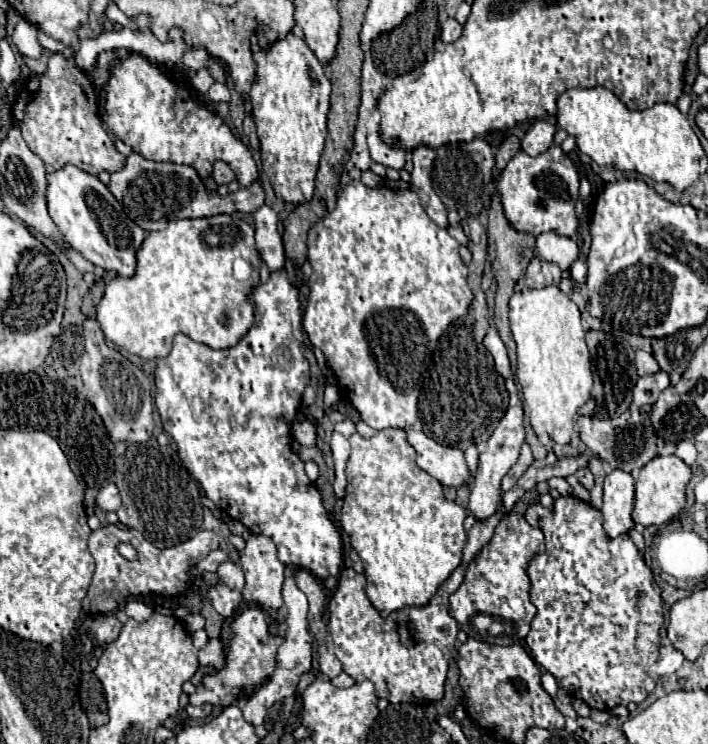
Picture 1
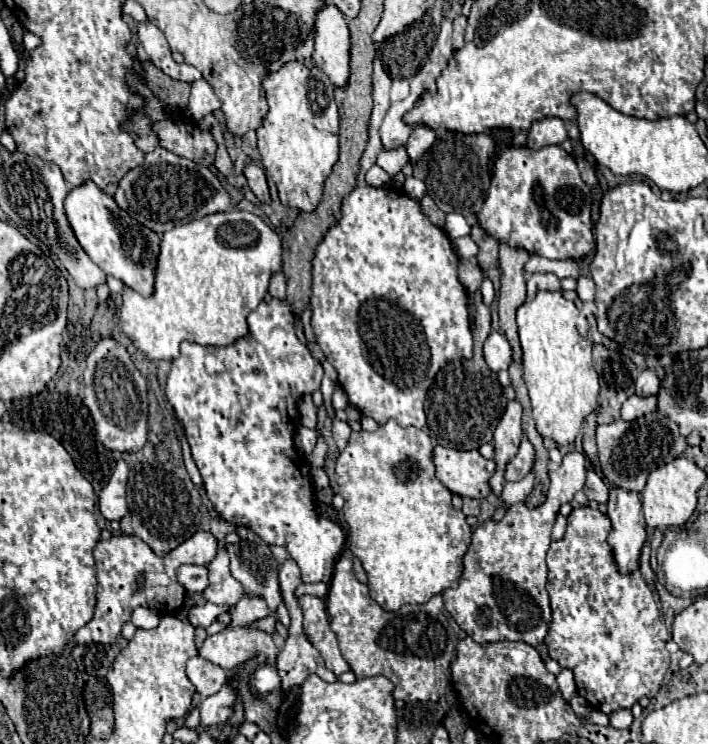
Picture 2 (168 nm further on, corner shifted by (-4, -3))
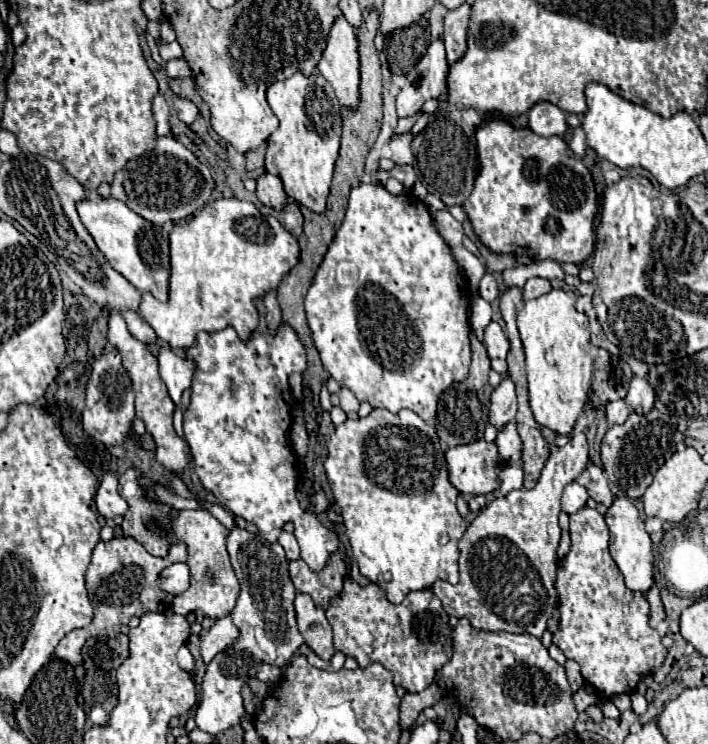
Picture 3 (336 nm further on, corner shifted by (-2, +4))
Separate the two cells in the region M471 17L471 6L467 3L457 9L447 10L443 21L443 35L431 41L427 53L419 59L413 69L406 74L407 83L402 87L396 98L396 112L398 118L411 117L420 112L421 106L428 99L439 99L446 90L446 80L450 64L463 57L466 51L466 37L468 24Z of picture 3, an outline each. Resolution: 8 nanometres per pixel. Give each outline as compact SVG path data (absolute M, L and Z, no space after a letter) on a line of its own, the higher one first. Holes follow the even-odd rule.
M467 3L457 9L447 10L443 21L442 39L446 50L447 63L453 64L466 51L466 37L471 17L471 6Z
M442 37L431 41L427 53L419 59L413 69L406 74L407 83L396 98L398 118L411 117L420 112L428 99L439 99L446 90L446 80L450 64Z

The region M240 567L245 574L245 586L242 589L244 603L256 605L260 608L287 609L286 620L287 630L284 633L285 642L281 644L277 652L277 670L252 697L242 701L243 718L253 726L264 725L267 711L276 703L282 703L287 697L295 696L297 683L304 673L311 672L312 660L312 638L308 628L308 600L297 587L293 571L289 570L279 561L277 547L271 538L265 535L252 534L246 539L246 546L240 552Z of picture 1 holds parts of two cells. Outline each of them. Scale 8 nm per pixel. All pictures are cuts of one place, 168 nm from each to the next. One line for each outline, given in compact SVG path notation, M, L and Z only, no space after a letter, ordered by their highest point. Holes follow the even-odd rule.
M252 534L246 539L246 546L240 552L240 567L245 574L245 586L242 589L244 603L256 605L268 610L283 609L282 587L288 567L279 561L277 547L271 538L265 535Z
M287 571L285 576L285 582L282 587L282 597L284 601L283 609L287 609L287 616L284 615L286 620L287 630L284 633L285 642L281 644L277 652L277 670L275 674L267 680L252 697L242 701L242 713L243 718L253 726L264 725L266 722L267 711L273 707L276 703L282 703L287 697L295 696L297 690L297 683L299 683L301 676L304 673L311 672L311 660L312 660L312 638L310 636L308 628L308 600L297 587L294 579L293 571Z

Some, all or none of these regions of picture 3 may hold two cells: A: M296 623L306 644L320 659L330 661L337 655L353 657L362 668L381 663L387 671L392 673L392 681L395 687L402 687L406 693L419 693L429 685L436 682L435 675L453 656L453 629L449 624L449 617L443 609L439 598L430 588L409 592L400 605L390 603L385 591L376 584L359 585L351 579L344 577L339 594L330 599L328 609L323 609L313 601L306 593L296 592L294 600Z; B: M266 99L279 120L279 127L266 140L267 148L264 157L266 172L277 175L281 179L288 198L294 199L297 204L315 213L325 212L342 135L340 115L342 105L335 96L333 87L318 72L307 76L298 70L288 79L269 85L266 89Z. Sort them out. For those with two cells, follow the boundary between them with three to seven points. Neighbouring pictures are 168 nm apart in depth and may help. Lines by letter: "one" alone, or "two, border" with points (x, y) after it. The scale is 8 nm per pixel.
A: two, border (326, 610), (326, 619), (332, 630), (332, 644), (337, 654)
B: one

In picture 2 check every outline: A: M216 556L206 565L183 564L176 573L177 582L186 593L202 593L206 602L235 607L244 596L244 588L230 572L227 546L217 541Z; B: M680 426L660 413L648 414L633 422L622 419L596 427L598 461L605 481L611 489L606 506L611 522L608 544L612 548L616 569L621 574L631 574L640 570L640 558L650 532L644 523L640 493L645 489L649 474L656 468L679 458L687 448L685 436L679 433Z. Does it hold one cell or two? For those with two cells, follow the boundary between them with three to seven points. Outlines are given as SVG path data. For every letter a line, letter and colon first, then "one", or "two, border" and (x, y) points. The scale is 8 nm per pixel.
A: two, border (206, 565), (208, 584), (202, 592)
B: two, border (611, 487), (617, 486), (626, 491), (637, 491), (639, 493)

